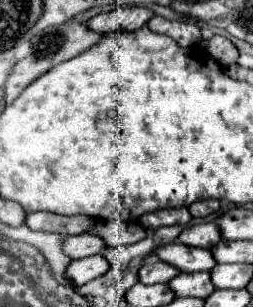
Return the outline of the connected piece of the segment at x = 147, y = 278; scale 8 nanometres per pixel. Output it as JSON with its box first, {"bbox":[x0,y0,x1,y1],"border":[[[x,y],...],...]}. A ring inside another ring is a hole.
{"bbox":[138,260,180,284],"border":[[[146,260],[146,264],[138,272],[138,280],[142,284],[160,284],[170,282],[176,274],[180,274],[180,270],[170,268],[170,264],[164,264],[162,260]]]}

